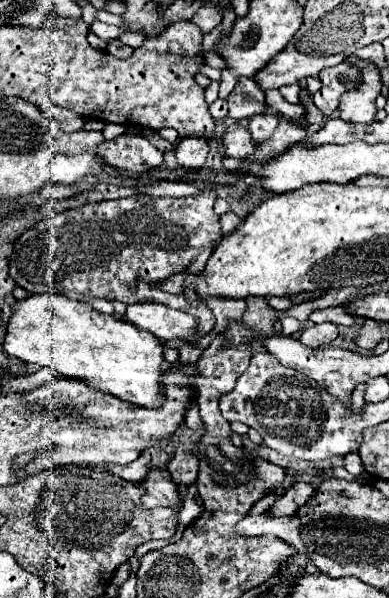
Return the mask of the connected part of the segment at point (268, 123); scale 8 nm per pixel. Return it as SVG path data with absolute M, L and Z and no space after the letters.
M274 111L260 113L260 115L252 117L250 123L248 123L248 129L250 129L250 133L252 133L252 141L254 141L256 145L268 141L268 139L272 137L272 133L276 131L276 127L278 127L278 117L274 115Z

